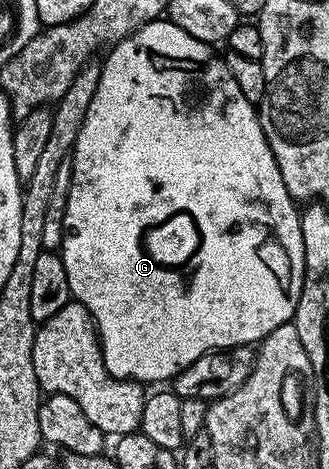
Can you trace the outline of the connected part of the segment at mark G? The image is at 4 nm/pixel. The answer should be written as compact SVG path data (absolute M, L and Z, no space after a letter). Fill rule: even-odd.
M158 18L145 23L127 38L108 49L109 57L101 64L99 86L95 86L95 98L87 106L87 118L83 118L81 138L75 142L71 156L77 159L76 176L69 181L67 206L59 255L63 270L67 270L67 282L72 299L83 305L97 325L97 339L101 341L101 353L107 370L120 380L135 380L142 386L153 386L156 380L172 381L173 377L191 366L195 358L214 350L237 348L240 344L252 345L253 316L269 319L272 326L287 323L285 316L299 306L299 295L288 300L276 296L268 288L293 288L300 290L305 281L305 247L301 229L301 213L293 196L283 186L283 174L271 154L271 146L263 134L258 109L239 90L231 70L227 70L224 59L216 56L214 45L191 38L187 30L179 30L167 18Z

